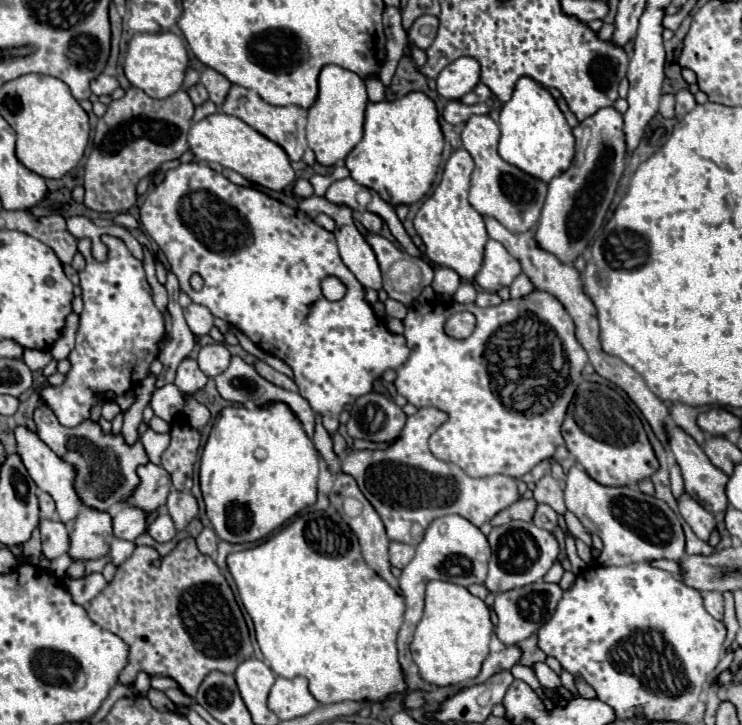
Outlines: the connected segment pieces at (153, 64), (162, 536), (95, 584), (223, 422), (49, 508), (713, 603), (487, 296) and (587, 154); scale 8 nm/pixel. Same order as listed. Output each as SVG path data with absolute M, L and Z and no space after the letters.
M172 32L158 34L134 34L128 42L128 56L124 62L124 74L134 88L144 90L150 98L168 98L182 88L184 72L188 68L188 52L184 42Z
M162 512L162 514L150 524L148 534L150 534L156 542L170 542L170 540L174 540L174 538L176 538L176 528L174 528L172 518L170 518L166 512Z
M92 574L80 580L66 580L66 588L72 594L72 600L80 606L86 606L104 586L106 586L106 580L102 574Z
M286 404L262 410L224 408L202 450L200 488L220 540L256 542L316 502L318 452Z
M38 490L38 500L40 500L40 518L54 518L56 514L56 504L50 494Z
M704 592L702 598L704 598L704 608L716 620L722 620L724 618L724 598L722 598L722 594L720 592Z
M480 292L478 298L476 298L476 304L478 306L496 306L500 302L502 300L500 300L500 296L496 292Z
M612 106L602 108L588 120L574 128L576 156L572 166L550 182L548 196L536 226L536 242L540 248L552 252L560 262L572 264L584 254L592 236L600 230L604 216L614 198L618 180L624 172L626 140L622 132L622 114Z

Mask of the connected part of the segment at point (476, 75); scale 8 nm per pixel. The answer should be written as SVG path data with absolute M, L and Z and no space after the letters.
M458 58L436 78L436 90L446 100L460 100L480 82L480 66L472 58Z

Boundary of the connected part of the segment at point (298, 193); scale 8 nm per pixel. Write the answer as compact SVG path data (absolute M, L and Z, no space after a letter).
M298 178L298 180L294 182L294 188L292 188L292 196L294 196L294 198L298 198L298 200L306 200L306 198L310 198L312 194L314 194L314 190L312 190L312 186L310 186L308 180Z

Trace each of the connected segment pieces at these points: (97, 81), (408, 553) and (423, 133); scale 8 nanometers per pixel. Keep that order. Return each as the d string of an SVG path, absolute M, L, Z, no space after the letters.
M100 74L98 78L94 78L94 80L90 82L90 88L92 88L92 92L98 94L98 96L102 96L102 94L112 94L112 92L118 88L118 80L112 78L112 76L108 76L108 74Z
M390 542L390 564L398 570L404 570L414 556L414 548L402 542Z
M412 92L394 102L368 104L364 138L348 154L346 168L350 170L350 178L360 186L378 192L384 202L392 206L414 204L432 188L442 146L444 136L434 102L422 92Z

